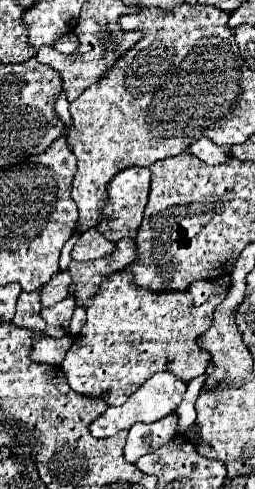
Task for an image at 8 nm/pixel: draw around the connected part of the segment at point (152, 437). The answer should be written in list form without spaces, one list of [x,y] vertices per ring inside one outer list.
[[[170,413],[166,419],[158,419],[154,423],[138,423],[130,427],[126,445],[124,445],[124,457],[130,463],[136,463],[142,455],[154,453],[154,449],[160,449],[168,441],[172,441],[178,435],[178,415]]]

